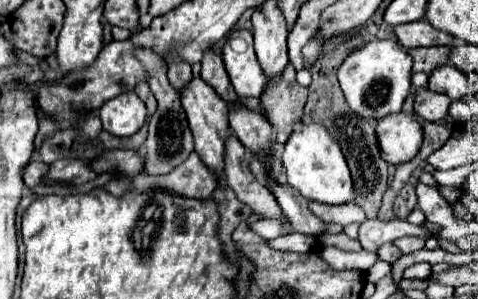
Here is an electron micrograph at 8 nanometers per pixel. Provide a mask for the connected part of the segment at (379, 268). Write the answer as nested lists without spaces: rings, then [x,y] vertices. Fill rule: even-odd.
[[[378,260],[374,266],[372,266],[366,272],[366,281],[371,283],[377,283],[378,280],[383,278],[390,271],[390,265],[382,260]]]

